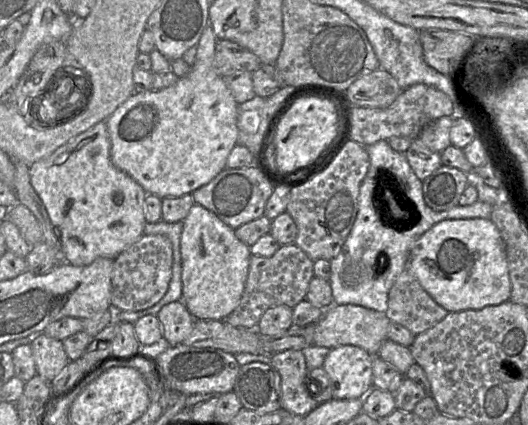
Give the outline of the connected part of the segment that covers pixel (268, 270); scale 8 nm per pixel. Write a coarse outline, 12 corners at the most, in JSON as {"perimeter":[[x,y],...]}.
{"perimeter":[[296,244],[251,256],[237,308],[256,329],[267,309],[305,299],[314,261]]}

